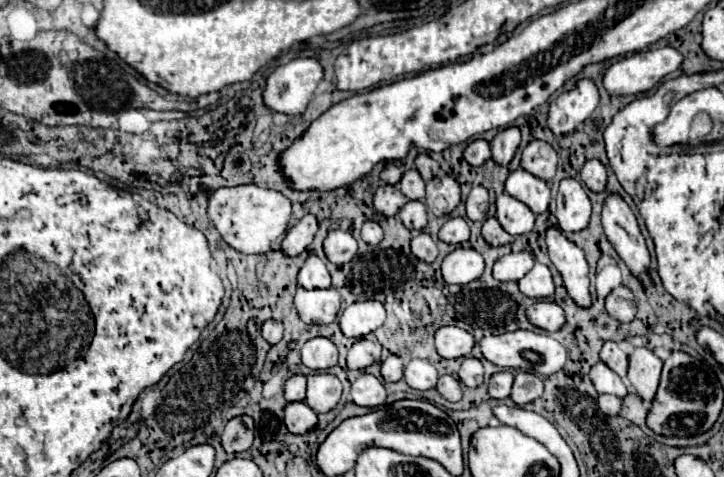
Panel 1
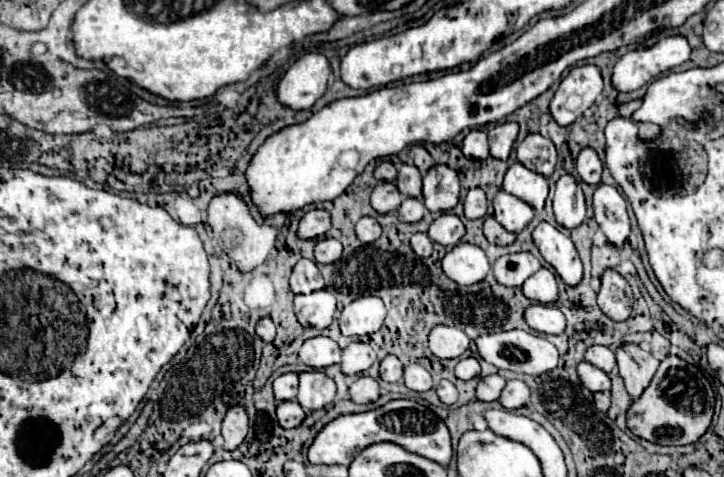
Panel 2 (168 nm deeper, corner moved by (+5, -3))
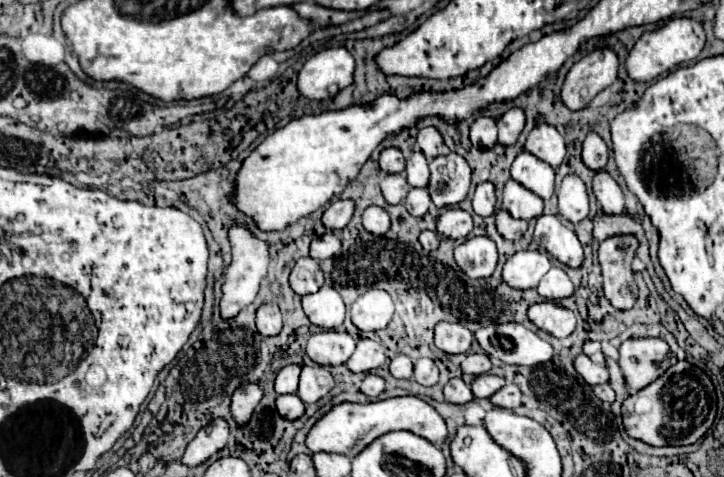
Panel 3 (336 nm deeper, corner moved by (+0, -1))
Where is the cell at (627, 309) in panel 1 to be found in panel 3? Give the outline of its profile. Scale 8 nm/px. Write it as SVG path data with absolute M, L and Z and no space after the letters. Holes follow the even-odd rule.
M632 234L610 236L600 242L598 262L602 266L604 294L614 308L632 308L638 298L638 286L632 278L632 260L640 242Z

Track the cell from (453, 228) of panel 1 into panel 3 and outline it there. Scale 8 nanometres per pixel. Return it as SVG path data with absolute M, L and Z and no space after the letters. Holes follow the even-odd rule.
M448 208L438 220L438 234L454 240L464 240L472 232L472 216L462 208Z

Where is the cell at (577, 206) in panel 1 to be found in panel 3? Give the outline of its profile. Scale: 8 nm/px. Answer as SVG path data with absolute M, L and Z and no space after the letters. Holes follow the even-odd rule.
M568 174L558 190L558 210L560 216L572 224L588 216L588 192L580 176Z

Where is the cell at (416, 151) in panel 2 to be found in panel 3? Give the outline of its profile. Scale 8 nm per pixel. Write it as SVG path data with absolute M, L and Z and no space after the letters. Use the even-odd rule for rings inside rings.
M434 126L422 128L418 132L418 146L428 160L432 160L436 156L442 156L442 154L448 154L448 146L444 144L442 134Z

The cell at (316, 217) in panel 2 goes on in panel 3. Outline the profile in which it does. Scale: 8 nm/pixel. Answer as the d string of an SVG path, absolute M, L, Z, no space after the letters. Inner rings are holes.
M334 200L334 202L326 208L326 212L324 212L324 216L322 216L324 226L330 228L330 230L344 228L344 226L350 222L352 214L354 214L354 206L356 206L354 200Z

